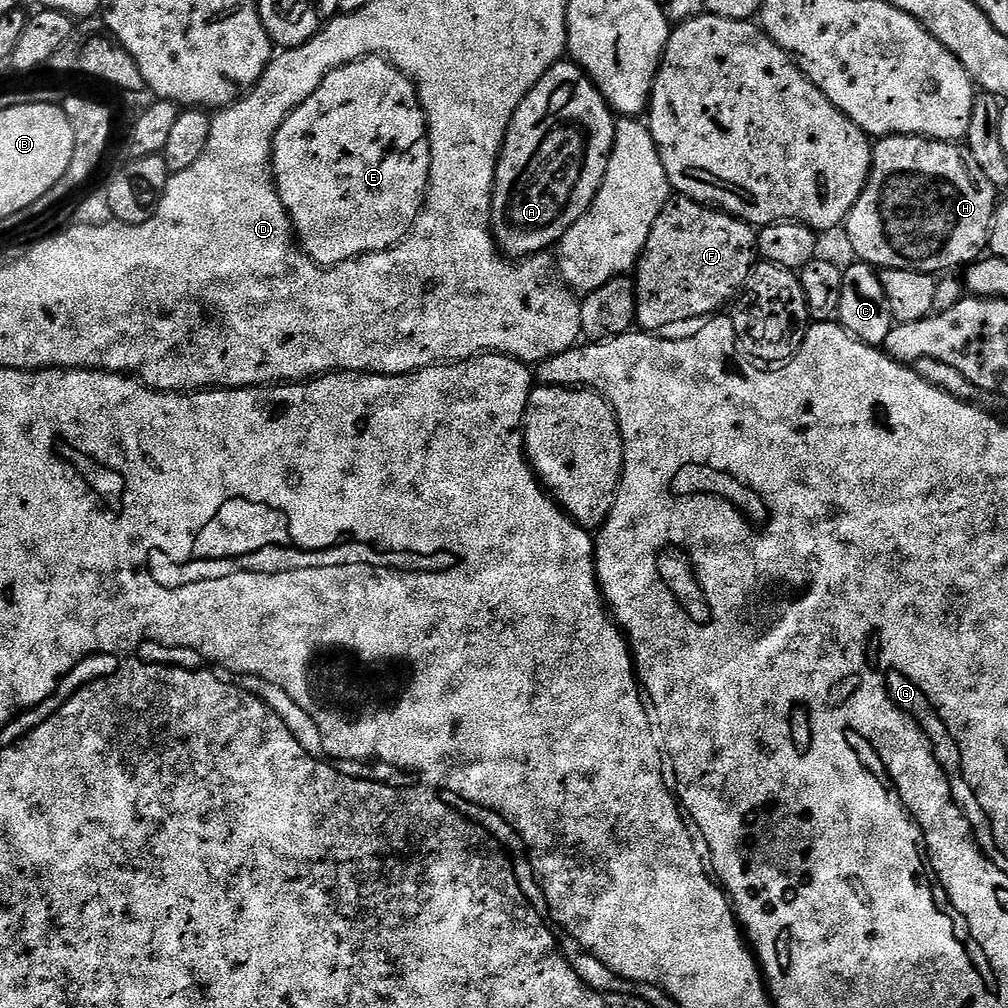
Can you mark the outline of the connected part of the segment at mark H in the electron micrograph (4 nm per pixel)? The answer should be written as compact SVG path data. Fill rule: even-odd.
M886 136L875 141L872 149L872 172L868 175L868 184L862 190L862 194L858 198L858 202L850 210L848 219L846 221L846 229L848 228L848 240L852 243L852 248L857 252L859 259L863 263L871 264L877 270L885 268L897 268L898 270L914 270L915 272L931 272L933 274L944 274L949 270L956 270L952 268L963 269L965 266L971 265L973 262L981 259L982 253L980 252L989 247L992 238L992 220L996 217L996 205L998 203L998 189L990 182L990 178L986 178L986 174L982 174L982 166L978 166L978 162L974 162L974 154L970 154L970 150L960 142L949 142L946 140L927 140L925 136Z

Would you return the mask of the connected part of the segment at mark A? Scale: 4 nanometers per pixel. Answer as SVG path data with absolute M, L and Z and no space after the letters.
M561 62L553 66L533 86L530 94L526 94L526 98L522 98L522 102L518 106L518 110L514 114L514 118L504 135L504 144L500 148L500 157L496 163L496 181L492 187L492 237L496 239L496 247L505 256L509 258L523 258L547 253L551 249L548 247L551 244L552 247L559 245L560 240L566 234L566 230L570 230L570 226L574 226L574 222L578 222L578 218L582 218L582 214L586 214L586 210L592 205L598 190L602 186L604 175L606 174L606 166L612 157L612 147L616 137L616 122L617 117L612 109L609 108L608 101L605 100L604 95L598 91L595 82L575 62Z

